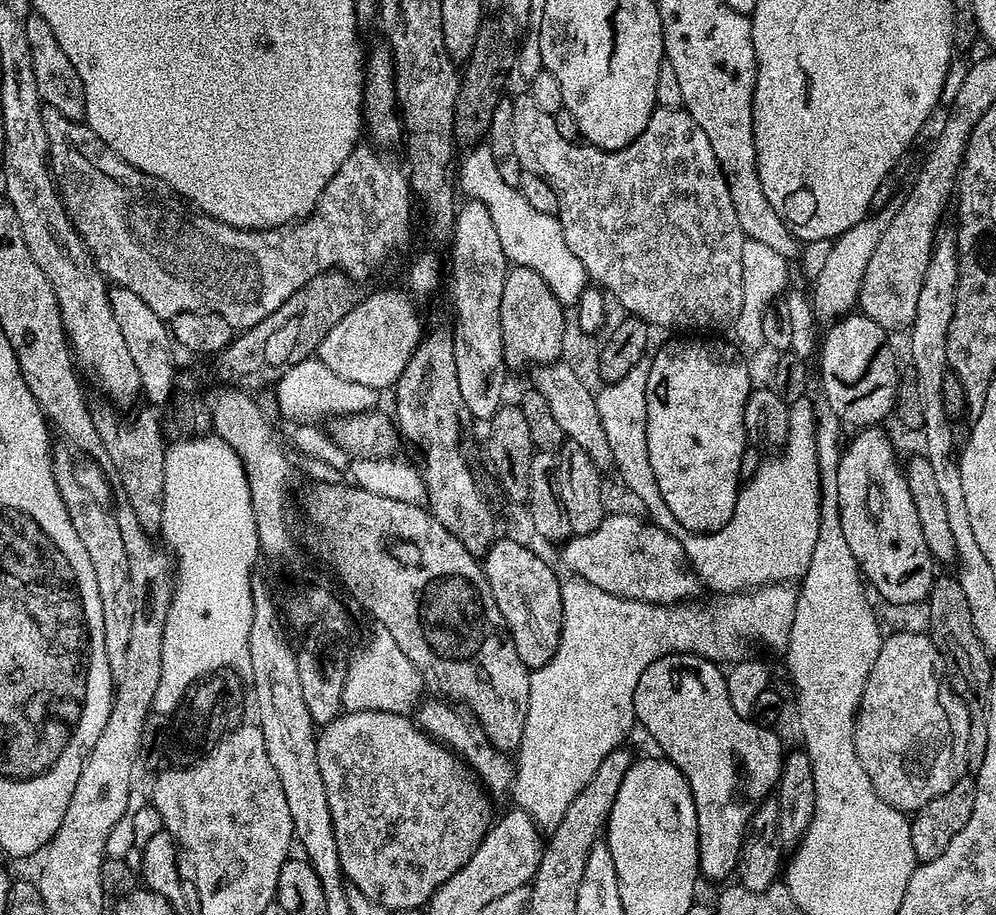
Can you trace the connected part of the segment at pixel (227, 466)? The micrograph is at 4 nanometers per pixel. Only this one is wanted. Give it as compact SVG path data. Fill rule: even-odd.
M215 434L201 435L196 438L193 444L180 444L184 442L176 442L176 444L167 449L164 453L164 461L166 462L166 490L164 491L164 509L162 510L162 526L159 530L159 535L164 536L163 543L167 545L169 549L174 553L174 587L172 589L172 605L170 606L170 614L166 616L166 630L162 630L162 671L168 672L168 680L190 680L194 684L201 676L207 676L210 672L217 670L224 670L224 656L232 656L232 644L244 644L244 660L250 660L250 622L254 622L254 600L252 598L252 582L254 579L254 573L252 573L252 567L256 564L256 559L261 559L262 553L260 551L260 543L258 542L258 530L256 529L256 523L254 522L254 510L252 509L252 503L250 502L250 486L248 485L248 479L244 473L244 467L242 462L238 458L238 454L229 444L220 439ZM168 660L180 660L180 664L172 664L172 668L168 668Z

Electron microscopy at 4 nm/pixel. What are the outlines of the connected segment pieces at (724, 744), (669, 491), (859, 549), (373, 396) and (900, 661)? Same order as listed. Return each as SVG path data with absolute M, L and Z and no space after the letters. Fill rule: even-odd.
M670 654L650 662L638 678L638 690L634 690L636 724L648 731L648 736L661 748L663 759L669 760L686 778L694 794L694 810L698 814L698 858L700 874L706 881L724 880L736 871L738 854L752 823L752 815L763 800L773 795L780 783L780 771L784 769L786 747L775 736L772 728L758 725L752 718L740 716L726 694L726 675L720 672L719 663L701 656Z
M676 338L680 340L672 340L669 344L664 344L657 350L656 356L651 357L652 365L650 366L650 378L646 378L646 446L650 450L650 466L654 470L654 478L658 481L658 491L662 493L662 502L666 502L666 506L670 506L670 514L674 514L674 518L688 532L703 534L706 532L717 532L722 530L722 526L726 526L726 522L730 522L730 518L734 514L734 506L736 505L736 495L739 494L742 487L742 479L739 476L739 463L742 459L743 448L746 445L746 437L744 434L744 407L746 406L746 398L752 393L753 384L747 374L747 366L745 357L740 352L741 349L735 343L727 344L724 340L716 340L720 338Z
M861 427L856 437L852 441L847 441L846 447L841 451L840 461L838 462L838 506L842 514L842 534L846 534L846 543L850 546L850 554L854 554L856 564L859 566L863 579L867 581L872 588L884 600L889 600L892 604L916 604L927 601L928 591L932 588L934 579L934 561L930 550L926 546L926 538L922 538L922 522L918 522L918 510L914 510L914 498L910 498L910 490L908 489L908 477L905 469L896 461L896 452L892 449L892 440L883 432L883 427Z
M311 356L302 362L283 371L277 379L274 390L274 400L280 414L284 414L288 418L294 419L294 422L316 422L318 418L337 418L351 414L360 414L362 412L371 412L379 404L381 391L377 388L359 385L358 382L347 381L335 374L325 363L322 363L319 357Z
M927 631L896 632L893 636L885 635L880 642L878 658L874 658L874 666L870 666L870 678L866 678L866 686L862 690L862 698L860 699L860 708L856 712L854 750L858 754L858 762L862 762L862 770L866 770L866 778L870 778L870 782L874 786L878 798L882 798L882 802L894 806L899 812L905 814L915 814L922 806L926 806L926 802L938 798L938 794L946 794L946 790L950 790L950 786L954 786L954 782L958 782L968 772L966 746L968 745L968 735L970 734L970 722L965 718L965 709L959 703L956 703L957 705L952 704L948 708L947 702L944 701L944 688L946 692L946 684L942 679L941 664L942 653L936 647L936 643ZM951 715L954 719L960 720L960 728L956 728Z

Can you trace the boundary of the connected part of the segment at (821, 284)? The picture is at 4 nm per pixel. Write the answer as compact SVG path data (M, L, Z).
M890 206L882 209L880 213L878 212L869 215L862 222L858 222L858 226L850 226L850 230L846 230L832 241L826 264L822 272L814 279L816 289L810 292L815 315L821 321L835 322L841 317L849 315L857 307L866 266L870 266L870 258L874 254L875 248L878 247L878 241L882 239L886 226L890 226L890 218L894 218L896 208Z

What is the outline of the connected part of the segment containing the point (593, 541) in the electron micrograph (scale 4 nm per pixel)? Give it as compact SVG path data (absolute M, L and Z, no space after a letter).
M624 512L605 515L602 526L590 534L572 536L559 549L559 559L573 577L606 590L606 594L651 604L678 604L687 601L702 585L689 570L684 547L666 530L647 519L627 516Z

